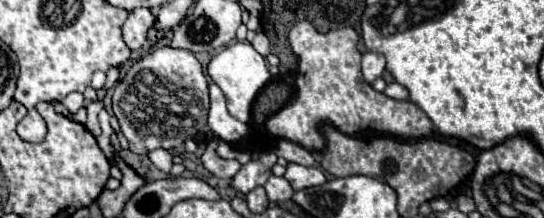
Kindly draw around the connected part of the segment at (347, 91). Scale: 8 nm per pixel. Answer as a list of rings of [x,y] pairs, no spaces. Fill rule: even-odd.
[[[300,21],[290,29],[290,47],[298,57],[296,95],[278,111],[266,119],[266,129],[274,137],[294,141],[310,151],[324,151],[326,139],[320,127],[330,123],[346,135],[354,135],[364,129],[374,129],[394,137],[422,139],[432,135],[432,121],[422,109],[410,101],[396,101],[384,93],[374,91],[360,73],[358,33],[352,27],[320,33],[310,21]]]

